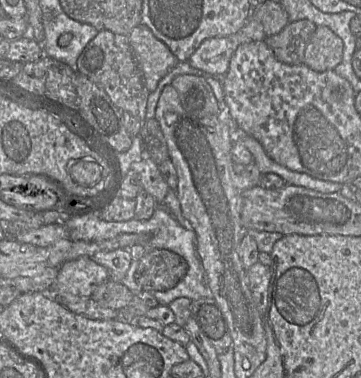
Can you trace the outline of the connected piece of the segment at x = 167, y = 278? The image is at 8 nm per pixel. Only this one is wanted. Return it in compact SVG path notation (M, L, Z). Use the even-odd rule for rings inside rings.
M147 249L139 260L135 281L143 291L167 291L174 288L187 271L187 261L177 253L166 249Z

